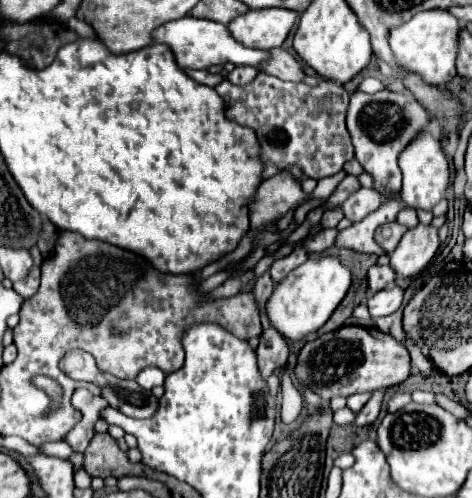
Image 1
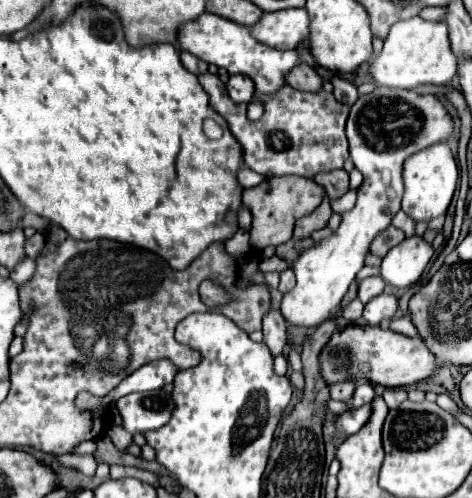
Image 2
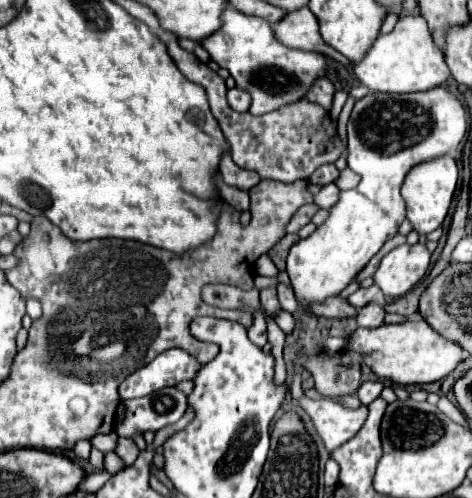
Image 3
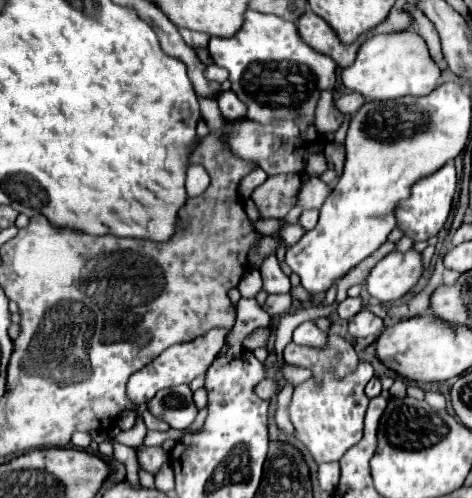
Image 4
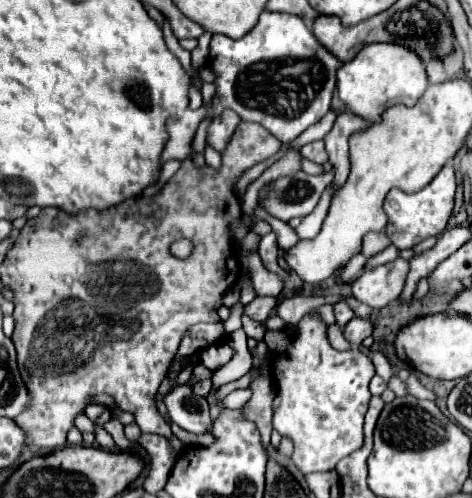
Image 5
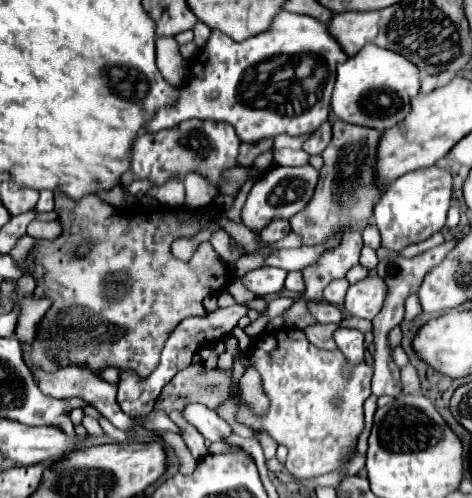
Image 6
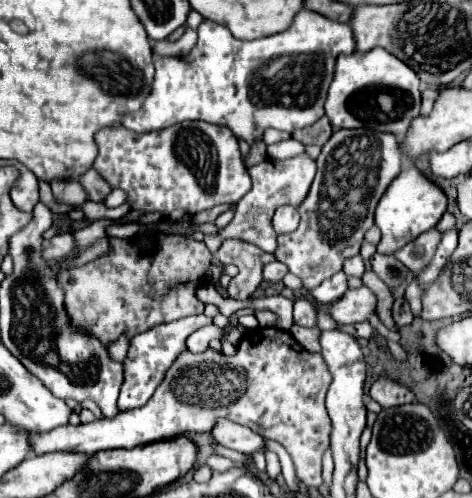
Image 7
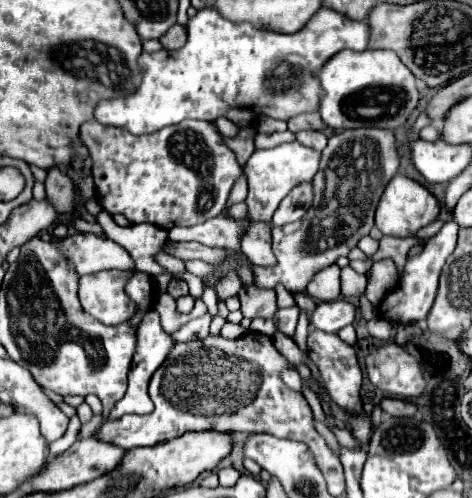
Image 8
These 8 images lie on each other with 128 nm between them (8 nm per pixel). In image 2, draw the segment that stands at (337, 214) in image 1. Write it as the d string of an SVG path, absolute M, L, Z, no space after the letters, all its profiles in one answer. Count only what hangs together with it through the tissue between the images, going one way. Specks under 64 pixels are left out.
M328 195L324 196L322 204L308 216L296 220L296 226L294 226L294 240L302 240L302 238L310 238L312 232L320 230L320 228L326 228L328 220L332 216L332 208L330 208Z

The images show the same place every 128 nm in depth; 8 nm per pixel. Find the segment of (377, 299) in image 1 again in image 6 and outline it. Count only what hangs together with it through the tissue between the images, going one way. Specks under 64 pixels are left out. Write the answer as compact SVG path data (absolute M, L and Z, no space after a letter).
M338 328L334 332L334 340L338 350L342 350L350 360L350 368L364 360L364 332L356 328Z

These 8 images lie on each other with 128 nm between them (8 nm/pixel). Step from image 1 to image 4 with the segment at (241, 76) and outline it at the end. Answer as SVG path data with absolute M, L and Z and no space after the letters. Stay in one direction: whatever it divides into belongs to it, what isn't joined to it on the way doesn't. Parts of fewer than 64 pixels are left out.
M232 90L222 92L222 94L218 96L218 106L220 106L220 110L222 110L222 114L224 114L226 120L246 116L246 106L244 106L244 102L242 102L240 98L236 98L236 94L234 94Z

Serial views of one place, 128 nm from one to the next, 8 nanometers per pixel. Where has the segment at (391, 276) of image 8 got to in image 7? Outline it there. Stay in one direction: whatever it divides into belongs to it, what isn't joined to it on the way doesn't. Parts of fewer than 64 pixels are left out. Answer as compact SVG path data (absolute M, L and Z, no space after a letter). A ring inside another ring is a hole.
M416 166L404 168L388 186L388 190L384 192L376 208L376 226L382 232L382 240L377 245L377 252L394 254L410 240L418 238L422 232L428 232L430 228L434 228L442 218L442 214L446 212L446 204L448 204L448 198L440 186L428 180ZM361 322L358 324L351 324L351 325L342 325L339 327L340 330L352 334L353 336L357 338L364 338L364 339L370 339L373 334L373 328L369 324L369 322Z

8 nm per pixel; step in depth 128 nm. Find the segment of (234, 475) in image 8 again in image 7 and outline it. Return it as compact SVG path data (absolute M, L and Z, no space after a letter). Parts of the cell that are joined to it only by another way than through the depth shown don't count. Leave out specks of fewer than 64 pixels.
M218 454L210 456L210 458L206 460L206 464L208 464L210 468L214 468L214 470L220 470L220 472L224 472L224 470L228 470L228 468L234 466L234 462L232 462L230 458L224 458L224 456L218 456Z

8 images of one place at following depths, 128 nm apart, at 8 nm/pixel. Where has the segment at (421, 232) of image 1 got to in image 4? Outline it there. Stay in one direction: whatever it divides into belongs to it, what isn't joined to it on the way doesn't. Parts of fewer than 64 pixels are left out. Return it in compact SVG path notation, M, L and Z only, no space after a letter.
M414 248L408 252L394 250L372 268L366 280L366 290L382 304L396 302L416 286L422 272L424 268L420 252Z

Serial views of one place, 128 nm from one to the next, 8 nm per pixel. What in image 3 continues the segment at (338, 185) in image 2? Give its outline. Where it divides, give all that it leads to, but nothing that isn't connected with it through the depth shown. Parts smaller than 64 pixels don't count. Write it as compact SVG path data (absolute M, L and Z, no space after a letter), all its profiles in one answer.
M328 164L328 166L320 166L312 176L310 176L310 182L312 184L332 184L336 182L340 176L338 168L334 164Z

